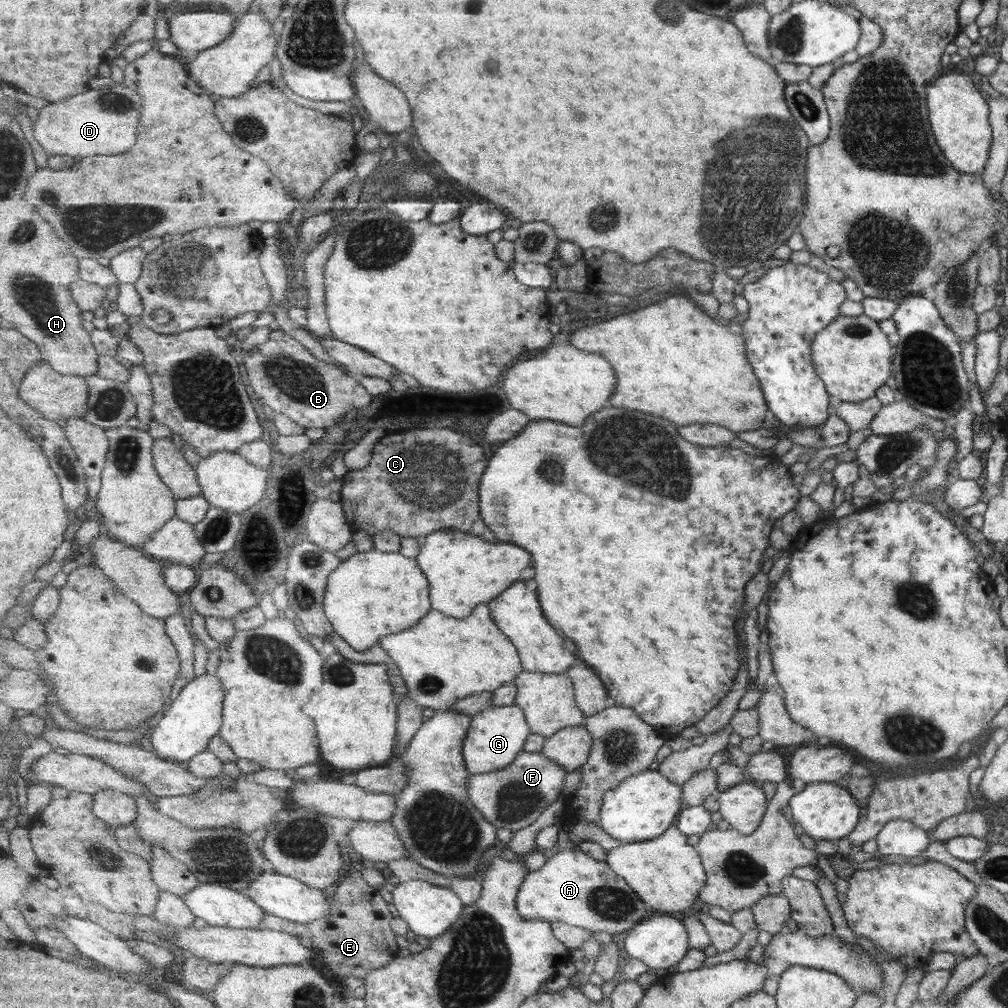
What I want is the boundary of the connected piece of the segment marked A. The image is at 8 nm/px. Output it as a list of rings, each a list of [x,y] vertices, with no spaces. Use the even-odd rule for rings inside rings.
[[[579,844],[573,849],[560,849],[536,871],[526,874],[518,892],[518,911],[527,920],[544,920],[545,922],[565,922],[593,932],[607,932],[610,935],[621,934],[635,928],[647,916],[649,905],[641,898],[626,881],[619,876],[606,860],[593,858],[583,852]]]

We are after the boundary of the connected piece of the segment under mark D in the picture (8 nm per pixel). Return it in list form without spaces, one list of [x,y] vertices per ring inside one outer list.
[[[127,87],[127,110],[125,112],[109,110],[103,104],[103,90],[90,88],[83,94],[44,106],[40,110],[39,118],[33,124],[33,136],[48,156],[67,154],[75,158],[89,158],[96,155],[121,158],[121,155],[130,152],[137,143],[137,136],[140,133],[140,126],[142,126],[143,103],[144,98],[136,90]]]

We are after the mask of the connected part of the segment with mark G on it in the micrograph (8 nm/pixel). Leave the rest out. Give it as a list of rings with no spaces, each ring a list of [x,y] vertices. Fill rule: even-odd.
[[[517,704],[511,706],[491,706],[472,718],[470,732],[464,742],[463,760],[467,772],[473,774],[493,773],[511,765],[530,737],[532,730],[525,711]]]

